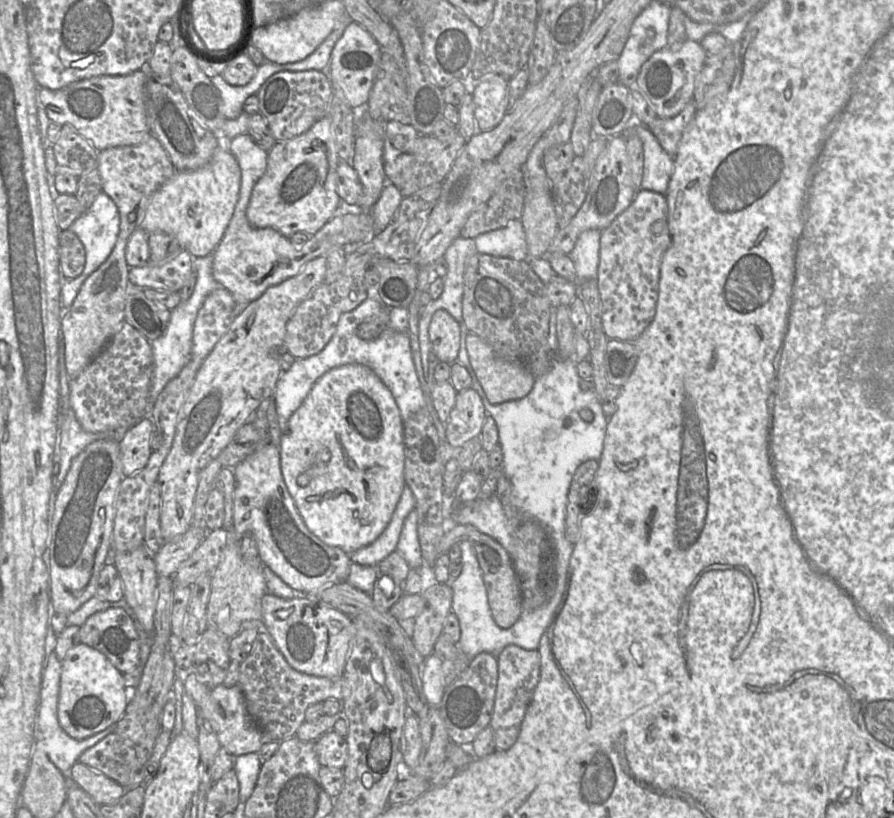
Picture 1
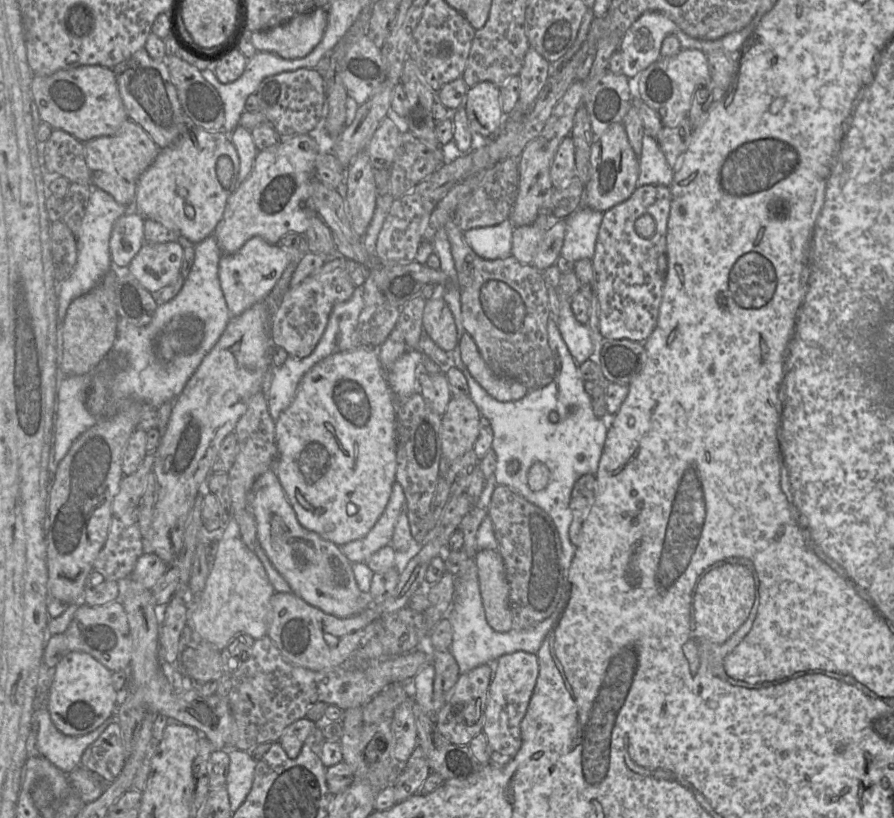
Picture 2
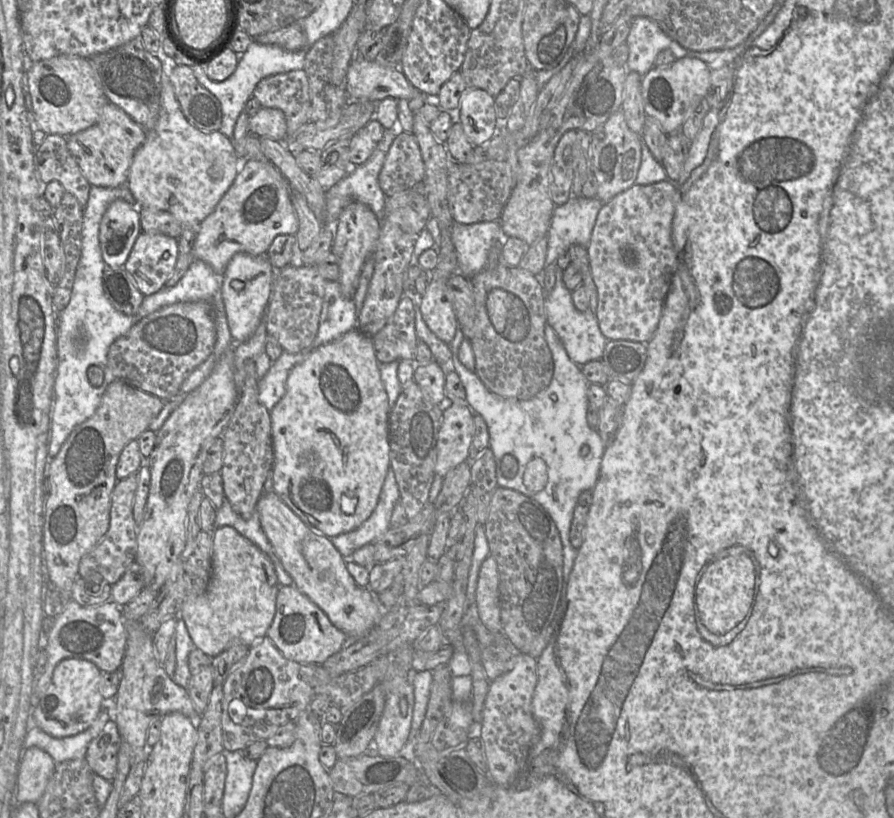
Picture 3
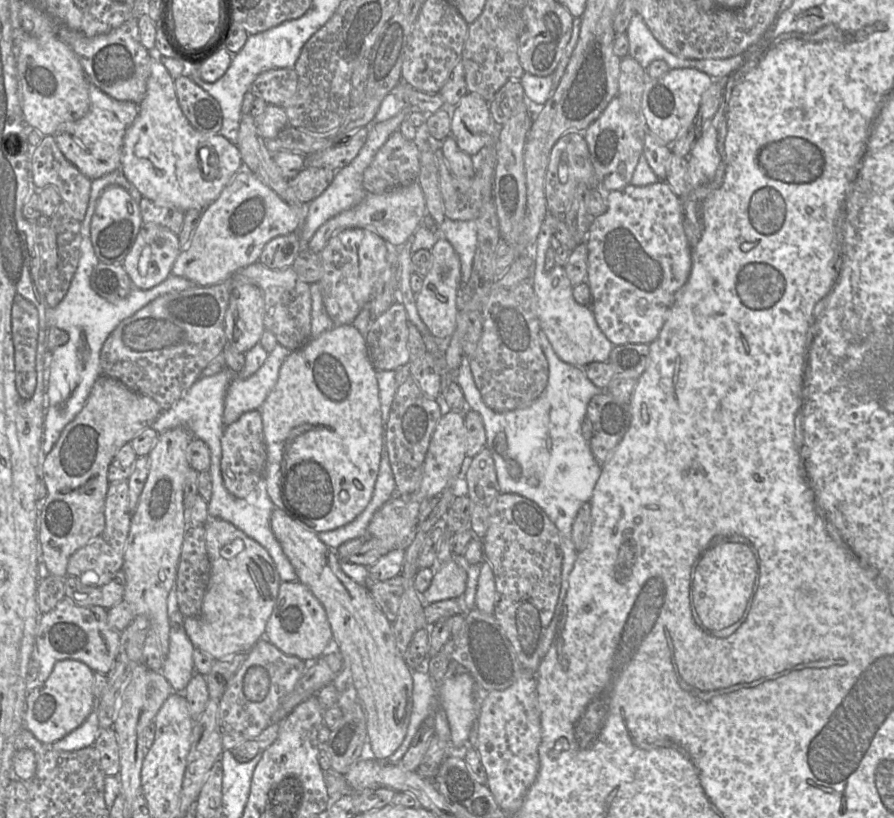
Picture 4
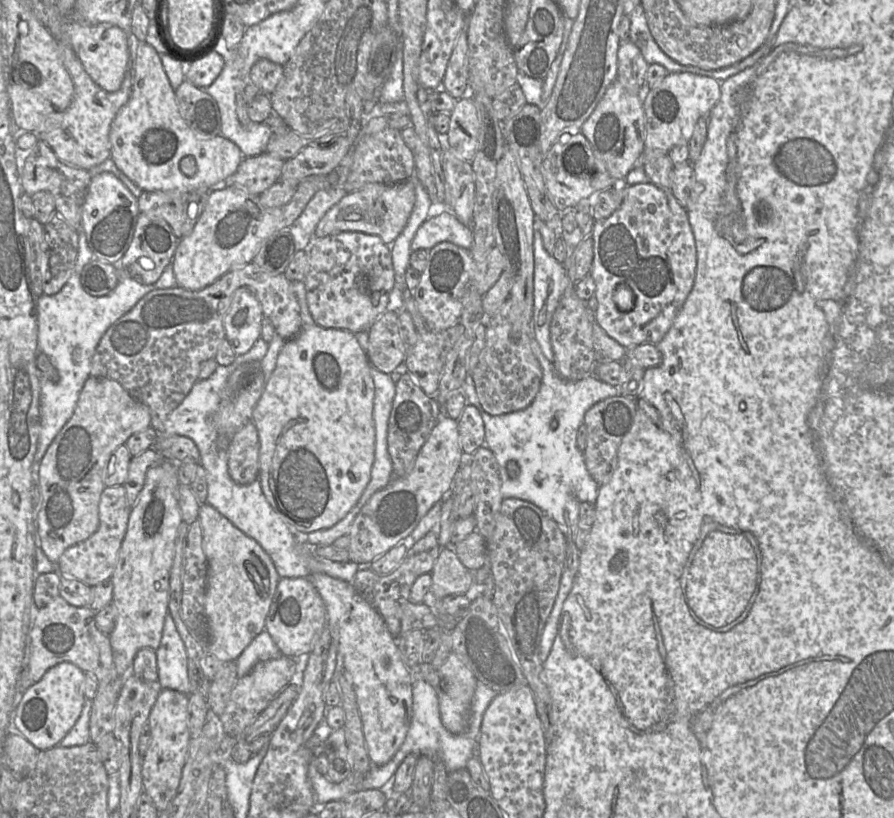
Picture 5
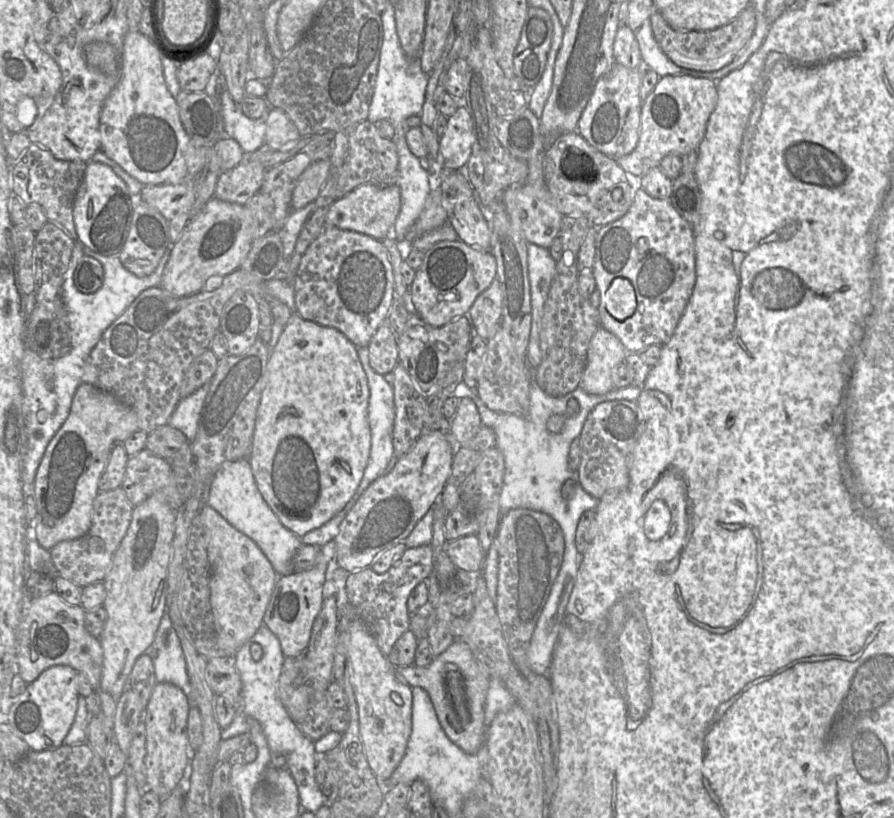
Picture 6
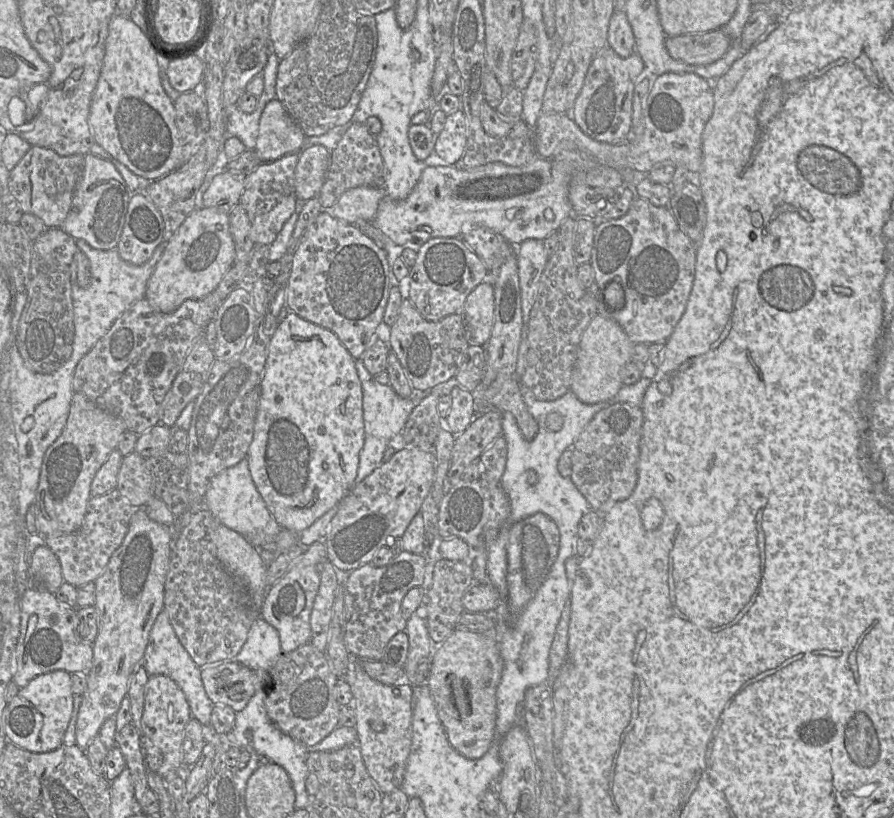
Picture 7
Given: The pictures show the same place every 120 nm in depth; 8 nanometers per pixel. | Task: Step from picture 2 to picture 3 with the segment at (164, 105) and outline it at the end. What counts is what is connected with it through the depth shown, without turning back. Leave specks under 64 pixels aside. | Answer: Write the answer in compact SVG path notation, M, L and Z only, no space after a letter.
M136 37L87 59L90 59L108 100L124 110L146 131L152 129L160 110L161 78L165 72L165 63L144 47L142 38Z

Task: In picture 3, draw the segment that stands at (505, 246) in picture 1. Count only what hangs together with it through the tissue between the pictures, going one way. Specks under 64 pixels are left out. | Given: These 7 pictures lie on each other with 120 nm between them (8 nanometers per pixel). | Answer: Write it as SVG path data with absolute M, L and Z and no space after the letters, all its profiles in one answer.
M491 221L454 223L450 237L457 254L458 272L471 279L486 269L489 251L495 244L500 244L502 249L506 236L499 221Z

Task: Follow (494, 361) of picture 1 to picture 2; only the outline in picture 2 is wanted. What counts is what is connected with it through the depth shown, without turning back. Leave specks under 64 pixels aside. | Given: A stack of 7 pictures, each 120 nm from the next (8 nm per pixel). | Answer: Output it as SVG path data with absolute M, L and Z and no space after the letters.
M466 331L461 339L460 355L471 376L495 400L499 402L517 401L528 393L529 390L521 382L495 375Z

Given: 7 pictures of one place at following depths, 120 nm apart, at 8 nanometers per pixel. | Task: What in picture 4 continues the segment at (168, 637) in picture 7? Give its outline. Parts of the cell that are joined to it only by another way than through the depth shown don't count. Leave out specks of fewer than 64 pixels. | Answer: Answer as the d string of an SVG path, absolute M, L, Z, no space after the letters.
M176 590L169 592L167 613L170 625L169 652L164 658L162 674L175 692L186 689L192 676L196 673L193 664L194 646L184 628L184 617L178 604Z

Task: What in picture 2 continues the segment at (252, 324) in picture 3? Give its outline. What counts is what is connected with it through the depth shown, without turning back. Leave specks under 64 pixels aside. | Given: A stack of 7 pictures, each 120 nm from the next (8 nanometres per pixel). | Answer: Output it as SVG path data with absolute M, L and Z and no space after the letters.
M260 236L250 238L235 253L221 254L218 278L231 318L241 315L254 304L262 301L272 291L287 265L301 260L307 253L307 243L301 239L298 247L288 248L270 244Z

